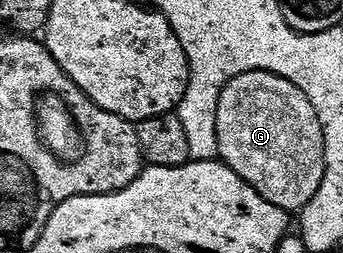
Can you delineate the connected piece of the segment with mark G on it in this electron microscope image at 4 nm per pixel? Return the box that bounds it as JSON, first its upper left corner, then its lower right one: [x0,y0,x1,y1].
[216,71,326,213]

